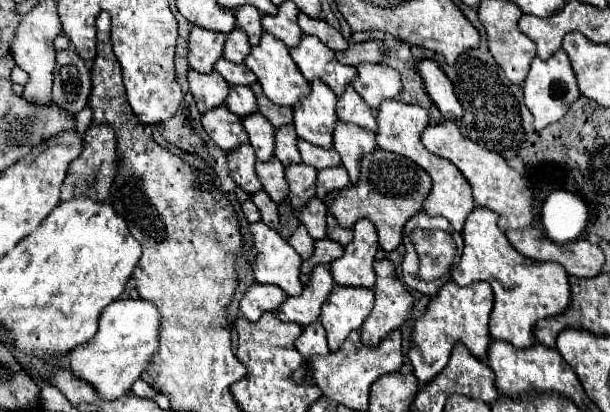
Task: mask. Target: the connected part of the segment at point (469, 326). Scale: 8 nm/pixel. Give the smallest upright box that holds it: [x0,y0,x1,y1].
[410,281,492,385]

